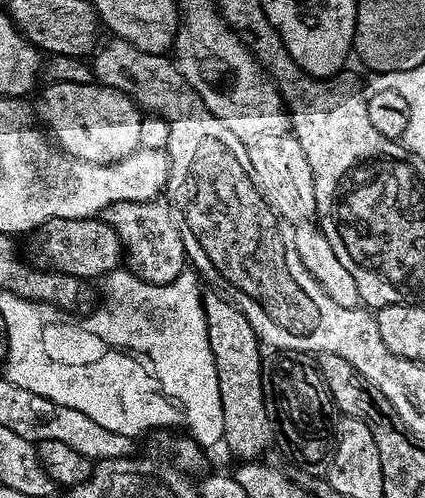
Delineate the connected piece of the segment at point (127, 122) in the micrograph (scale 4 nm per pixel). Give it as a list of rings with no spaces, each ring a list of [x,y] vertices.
[[[96,82],[50,83],[44,89],[41,104],[35,111],[52,142],[66,155],[88,163],[114,163],[141,147],[139,125],[142,112],[122,91]]]

